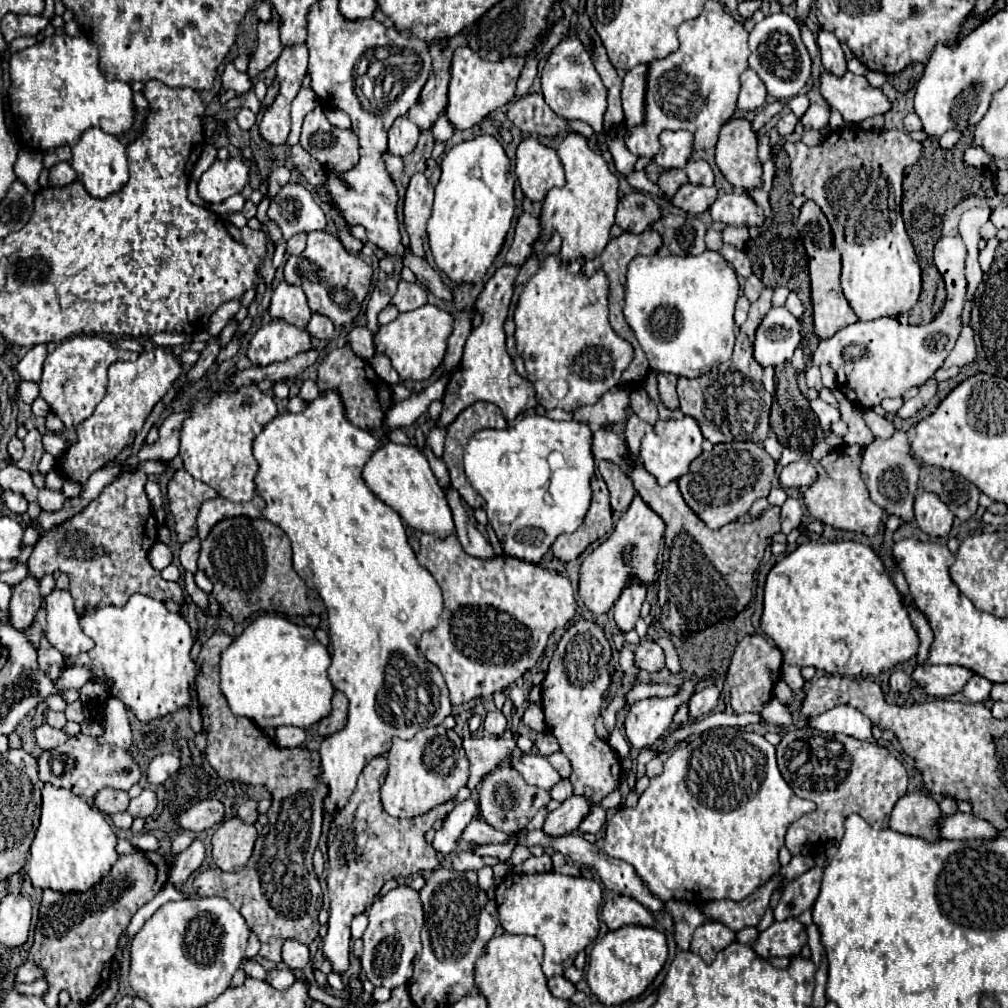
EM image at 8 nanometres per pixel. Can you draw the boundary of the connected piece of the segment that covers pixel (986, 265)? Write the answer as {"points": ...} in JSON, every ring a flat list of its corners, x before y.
{"points":[[993,237,987,241,987,247,983,251,979,251,979,263,981,263,981,269,983,273,987,273,993,265,993,257,995,257,995,247,999,245,999,241]]}

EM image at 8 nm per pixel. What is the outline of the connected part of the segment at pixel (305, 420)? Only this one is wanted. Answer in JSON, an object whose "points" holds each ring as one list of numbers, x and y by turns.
{"points":[[335,389,321,391,319,397,313,403,309,403,309,407,305,411,301,411,301,413,289,413,289,411,285,411,281,415,277,415,273,421,269,421,265,425,265,429,253,441,253,455,255,455,255,461,259,465,257,475,255,475,255,493,259,497,263,497,263,501,265,501,265,509,261,511,261,515,263,515,263,519,269,519,271,523,279,525,287,533,287,537,291,539,291,545,293,545,293,569,307,583,307,587,311,587,313,591,317,591,321,595,321,599,323,599,323,603,327,607,327,613,329,613,329,637,331,637,331,647,333,647,333,655,331,655,333,663,329,667,329,679,331,679,333,687,339,689,339,691,343,691,347,695,347,699,349,699,349,719,347,719,347,725,341,731,325,737,325,741,321,743,321,749,319,749,319,753,321,753,321,777,319,779,329,785,329,795,325,797,325,811,329,811,329,813,333,813,335,809,341,809,347,803,347,797,355,789,357,777,363,771,363,767,371,759,387,753,391,749,391,739,393,737,411,739,423,727,437,727,451,713,449,691,447,691,447,685,445,685,445,681,441,677,441,671,425,659,425,655,419,651,419,645,417,645,419,637,425,631,429,631,429,629,433,629,437,625,437,617,443,611,441,589,439,589,437,581,433,579,433,575,417,563,415,553,413,553,413,549,407,543,405,527,403,527,403,521,401,521,399,513,393,511,389,505,385,505,381,499,377,499,365,487,365,483,361,479,363,465,367,463,367,459,371,457,371,453,379,445,383,445,385,441,387,441,385,437,383,439,371,437,369,431,363,431,363,429,355,427,345,417,345,407,343,407,341,395]]}

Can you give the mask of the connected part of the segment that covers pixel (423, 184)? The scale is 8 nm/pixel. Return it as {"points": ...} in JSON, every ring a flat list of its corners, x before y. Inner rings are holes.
{"points":[[415,173,411,177,407,193,405,193,403,223,405,223,405,231,411,239,411,251,419,257,425,255,423,239,427,235,425,227,431,217,431,207,433,207,433,185,429,185,429,181,423,173]]}

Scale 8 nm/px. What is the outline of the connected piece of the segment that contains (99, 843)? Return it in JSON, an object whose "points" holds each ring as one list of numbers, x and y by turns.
{"points":[[45,783,41,805,41,825,37,827,29,855,29,877,33,887,53,891,87,891,103,875,109,873,117,861,115,843,117,837,97,807,87,799,75,795,63,787,51,787]]}

